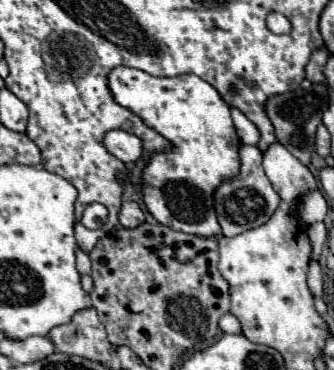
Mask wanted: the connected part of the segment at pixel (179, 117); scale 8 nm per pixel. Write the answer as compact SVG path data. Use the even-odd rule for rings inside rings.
M116 67L110 73L110 91L118 105L134 111L174 143L170 153L154 153L144 169L142 193L148 211L170 229L198 237L220 237L222 231L212 211L212 191L216 183L240 169L240 141L230 107L220 99L218 91L196 75L154 77L130 67Z

